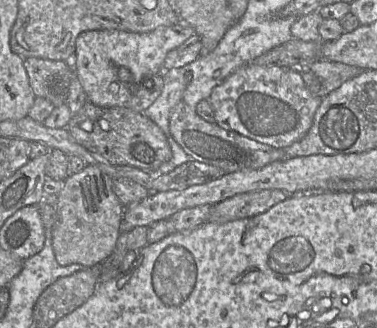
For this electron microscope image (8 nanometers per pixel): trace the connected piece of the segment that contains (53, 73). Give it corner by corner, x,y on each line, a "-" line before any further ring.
36,57
26,58
23,63
36,97
46,98
55,107
67,104
74,76
72,64

